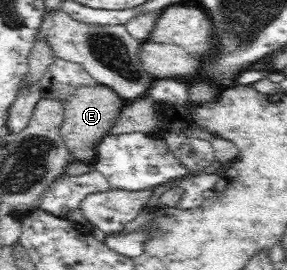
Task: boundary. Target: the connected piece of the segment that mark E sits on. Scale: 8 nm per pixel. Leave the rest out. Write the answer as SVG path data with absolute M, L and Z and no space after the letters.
M96 84L95 86L81 85L72 89L63 101L63 124L60 135L66 146L72 152L71 161L91 163L95 156L95 145L101 138L109 135L110 128L114 125L114 118L124 106L123 99L114 93L112 88Z

